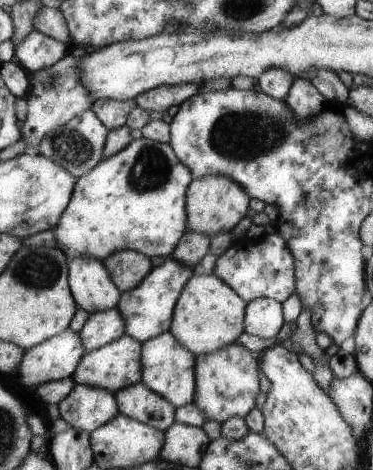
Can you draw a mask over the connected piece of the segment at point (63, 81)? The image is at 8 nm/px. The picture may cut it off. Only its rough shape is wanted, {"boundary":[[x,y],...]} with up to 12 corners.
{"boundary":[[81,58],[29,72],[26,152],[91,108]]}

